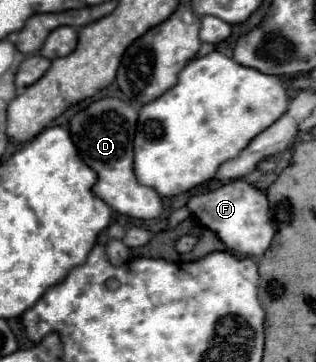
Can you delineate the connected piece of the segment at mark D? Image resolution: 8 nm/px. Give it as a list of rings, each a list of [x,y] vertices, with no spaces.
[[[106,97],[96,99],[86,109],[78,111],[68,121],[68,129],[80,153],[80,159],[98,175],[92,193],[122,215],[136,219],[154,219],[164,211],[162,197],[152,187],[140,185],[132,169],[132,141],[136,131],[136,119],[138,109],[132,103],[118,97]]]

